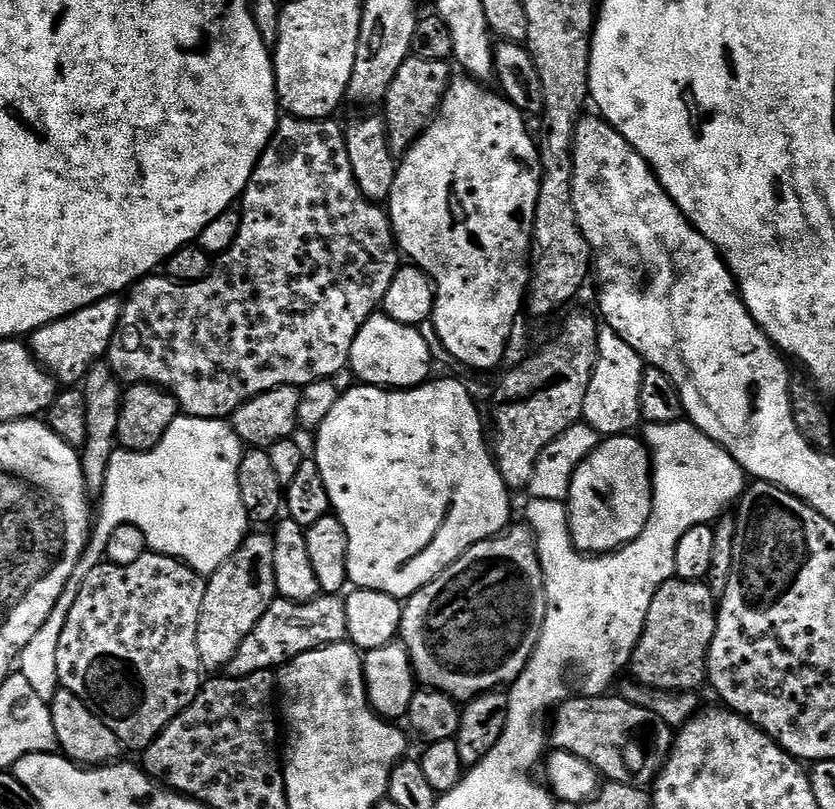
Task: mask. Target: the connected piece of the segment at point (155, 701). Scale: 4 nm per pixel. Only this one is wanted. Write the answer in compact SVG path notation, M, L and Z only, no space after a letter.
M146 550L138 562L118 566L103 562L87 574L70 609L58 643L59 687L74 694L120 739L125 749L149 748L158 734L194 702L202 687L198 658L198 618L205 577L188 564Z

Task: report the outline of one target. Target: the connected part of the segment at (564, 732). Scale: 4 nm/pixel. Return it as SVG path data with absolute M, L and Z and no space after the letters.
M619 694L577 695L559 705L552 718L551 747L582 758L605 781L613 784L651 785L672 753L674 730L669 724L658 718L658 714Z

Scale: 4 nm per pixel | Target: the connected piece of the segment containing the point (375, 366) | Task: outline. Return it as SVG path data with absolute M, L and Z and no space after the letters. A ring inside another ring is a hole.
M375 312L355 336L350 350L349 369L369 387L393 390L416 388L431 377L432 354L427 340L415 325L394 322L383 312Z

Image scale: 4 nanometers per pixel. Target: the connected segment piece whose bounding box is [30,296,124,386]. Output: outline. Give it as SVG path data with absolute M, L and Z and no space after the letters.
M107 296L58 322L42 326L30 336L33 358L51 374L57 385L79 385L93 364L107 357L108 347L122 318L123 309L124 300L120 296Z

